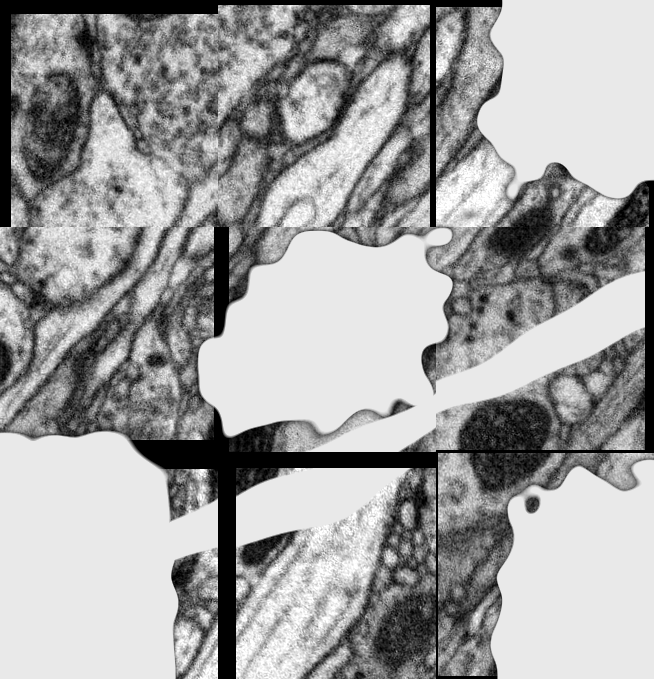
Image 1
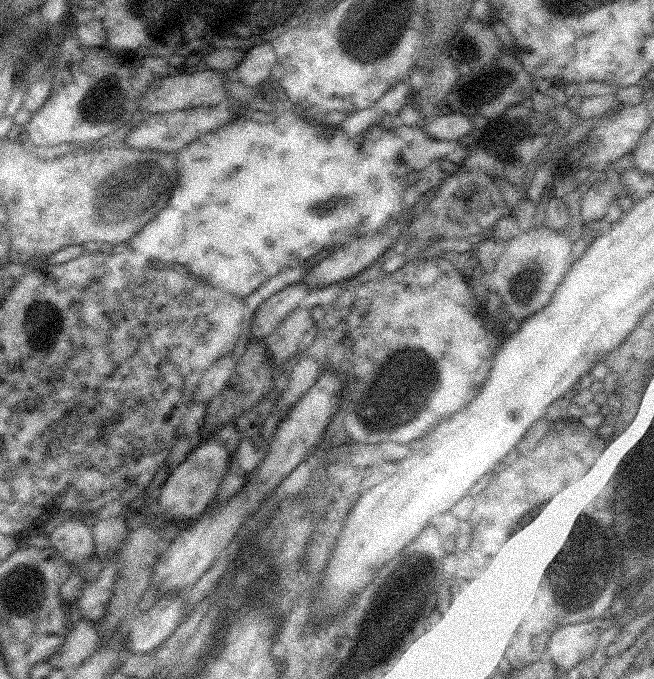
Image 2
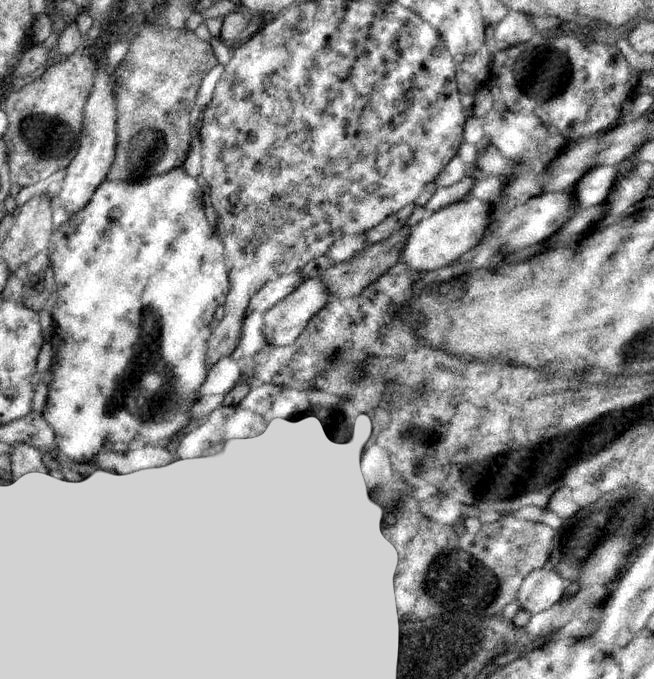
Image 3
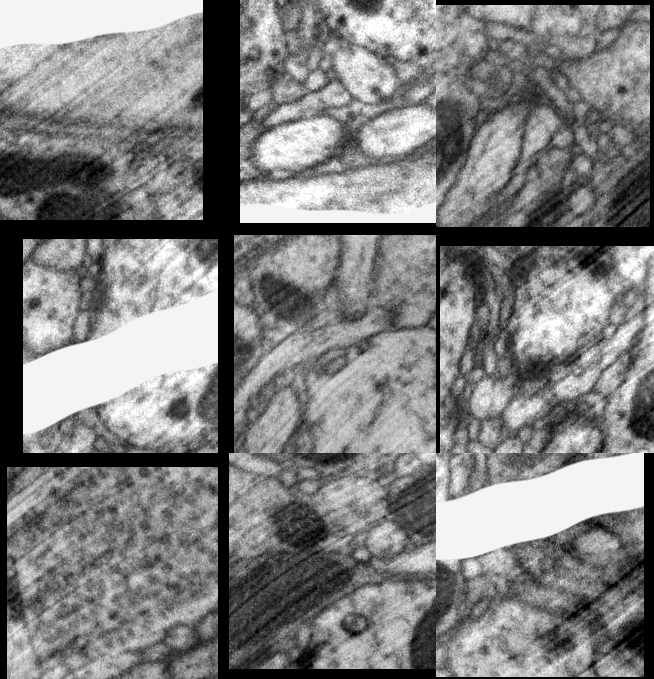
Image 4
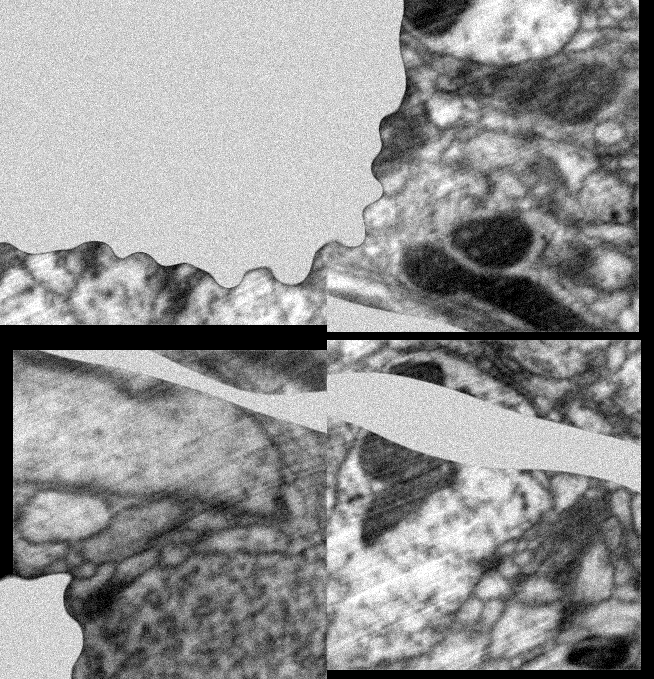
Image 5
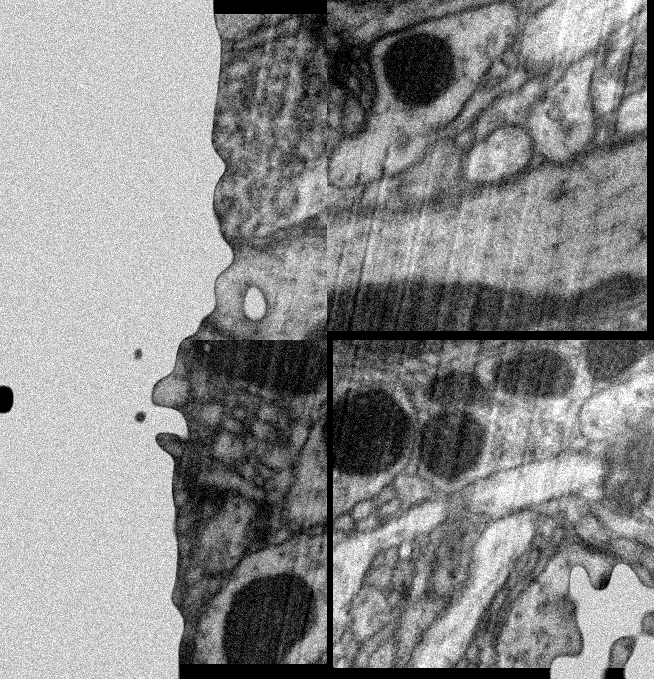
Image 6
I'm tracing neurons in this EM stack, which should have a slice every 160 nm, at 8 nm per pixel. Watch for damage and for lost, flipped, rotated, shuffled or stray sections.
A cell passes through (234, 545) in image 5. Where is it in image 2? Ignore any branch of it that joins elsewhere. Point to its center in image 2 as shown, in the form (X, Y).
(270, 313)

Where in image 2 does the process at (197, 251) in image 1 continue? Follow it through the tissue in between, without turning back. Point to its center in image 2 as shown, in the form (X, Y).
(297, 331)

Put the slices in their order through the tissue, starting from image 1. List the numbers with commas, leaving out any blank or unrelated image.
1, 2, 3, 4, 5, 6

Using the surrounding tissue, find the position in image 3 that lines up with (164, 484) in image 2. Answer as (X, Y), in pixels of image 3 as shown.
(429, 211)

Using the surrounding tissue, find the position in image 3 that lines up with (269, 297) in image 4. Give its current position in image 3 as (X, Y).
(20, 136)

